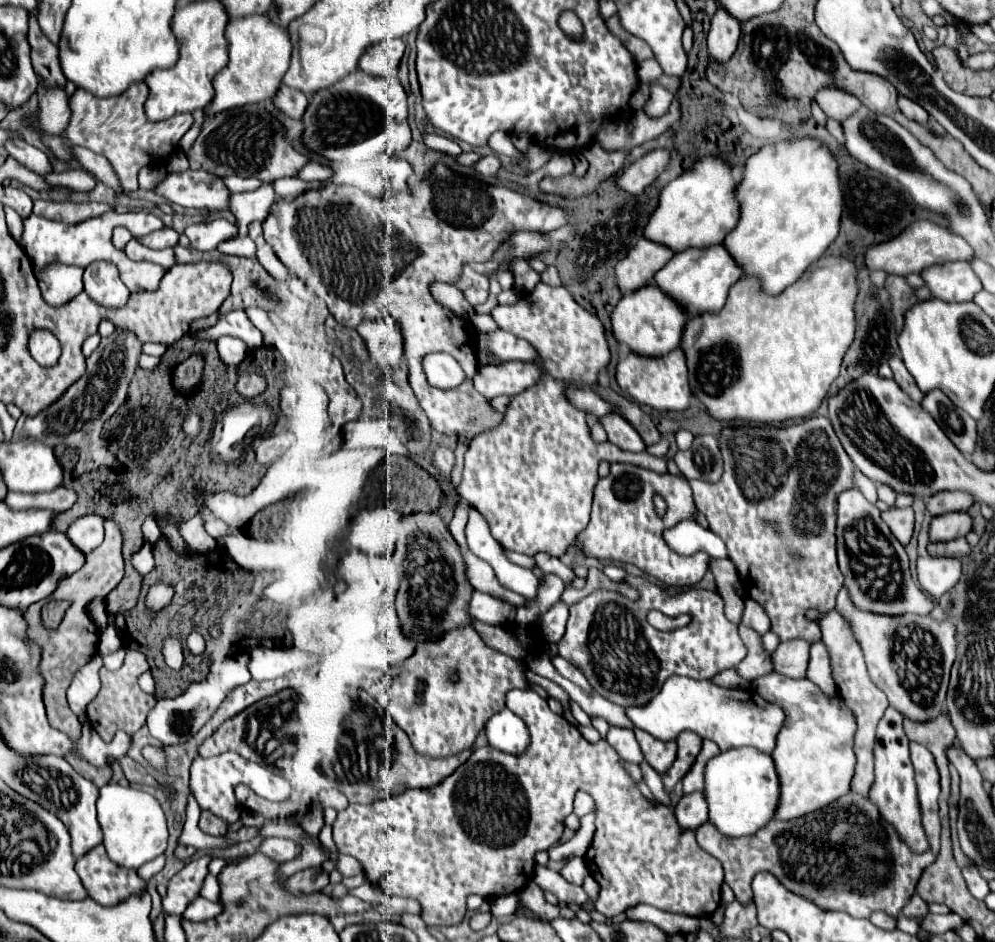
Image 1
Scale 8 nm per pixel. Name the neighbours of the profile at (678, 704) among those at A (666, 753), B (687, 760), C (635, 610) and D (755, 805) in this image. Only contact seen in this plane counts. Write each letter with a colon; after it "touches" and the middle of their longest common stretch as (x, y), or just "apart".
A: touches (653, 735)
B: touches (693, 732)
C: touches (663, 685)
D: touches (749, 746)

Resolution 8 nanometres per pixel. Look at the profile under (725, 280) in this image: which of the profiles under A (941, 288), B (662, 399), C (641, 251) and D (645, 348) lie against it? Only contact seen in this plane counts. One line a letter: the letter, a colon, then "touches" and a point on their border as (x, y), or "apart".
A: apart
B: apart
C: touches (663, 265)
D: touches (671, 298)

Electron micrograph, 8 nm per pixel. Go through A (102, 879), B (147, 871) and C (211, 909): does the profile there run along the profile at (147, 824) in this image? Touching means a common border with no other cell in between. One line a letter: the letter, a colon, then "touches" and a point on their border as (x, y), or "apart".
A: touches (116, 862)
B: touches (151, 860)
C: apart

